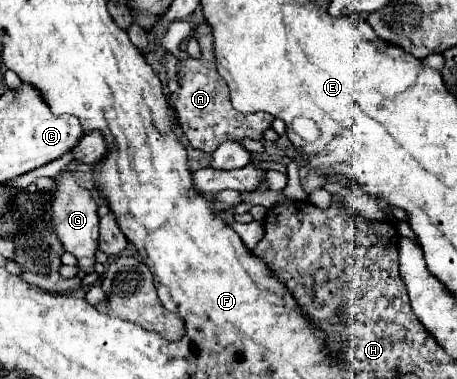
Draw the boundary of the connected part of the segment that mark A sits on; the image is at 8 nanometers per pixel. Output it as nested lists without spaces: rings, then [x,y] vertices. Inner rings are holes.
[[[198,24],[194,28],[194,36],[200,42],[202,58],[200,60],[182,60],[178,64],[178,82],[180,90],[170,96],[170,106],[176,112],[176,120],[188,138],[190,146],[212,154],[222,142],[226,140],[240,140],[240,138],[254,138],[262,140],[264,130],[272,128],[274,118],[266,112],[256,114],[242,114],[236,112],[228,98],[228,84],[222,80],[222,76],[216,70],[216,58],[214,58],[214,42],[212,42],[212,28],[210,24]]]

